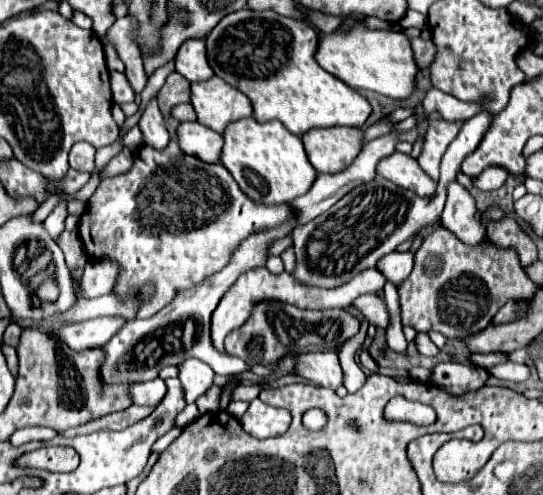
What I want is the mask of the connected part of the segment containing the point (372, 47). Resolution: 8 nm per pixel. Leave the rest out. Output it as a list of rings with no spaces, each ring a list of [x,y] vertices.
[[[356,23],[352,31],[320,35],[318,63],[328,73],[334,73],[352,89],[368,89],[386,95],[396,101],[408,99],[416,89],[418,63],[410,47],[410,39],[400,31],[368,31],[362,23]]]

